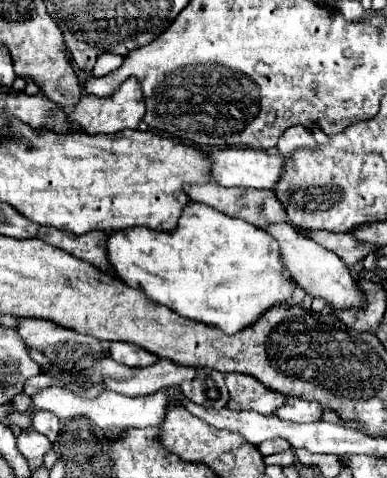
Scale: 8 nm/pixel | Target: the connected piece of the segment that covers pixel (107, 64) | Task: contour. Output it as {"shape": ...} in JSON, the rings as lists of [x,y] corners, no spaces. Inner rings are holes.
{"shape":[[[111,53],[99,55],[97,61],[95,61],[95,67],[93,67],[93,75],[95,77],[103,77],[105,73],[111,73],[113,69],[117,69],[121,65],[121,61],[123,61],[123,57],[115,55],[115,53],[113,55]]]}

